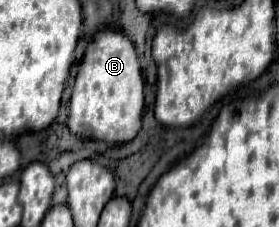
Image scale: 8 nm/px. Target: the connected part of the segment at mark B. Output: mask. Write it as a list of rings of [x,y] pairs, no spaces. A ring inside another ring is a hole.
[[[100,29],[90,41],[70,97],[68,127],[78,137],[124,143],[136,137],[144,111],[144,77],[134,43],[114,29]]]

